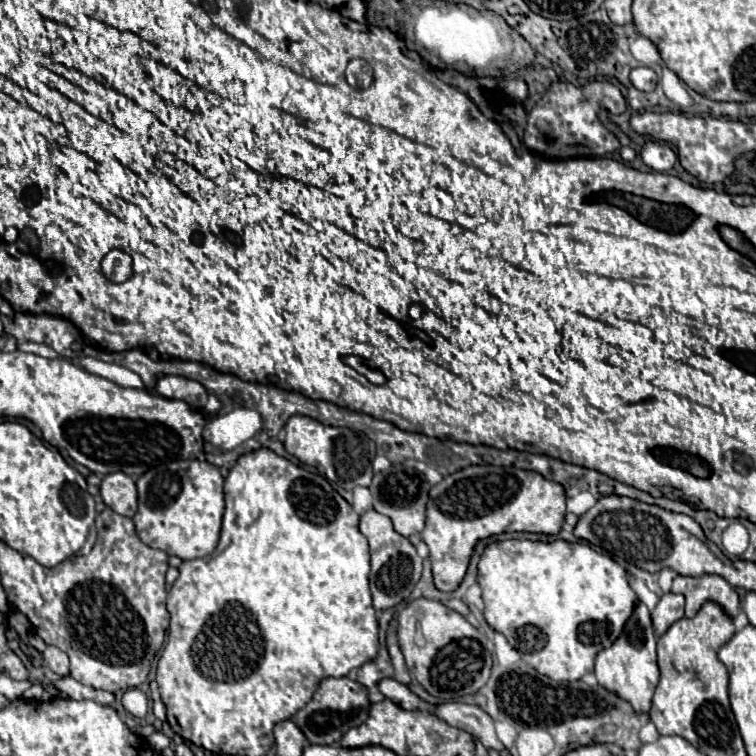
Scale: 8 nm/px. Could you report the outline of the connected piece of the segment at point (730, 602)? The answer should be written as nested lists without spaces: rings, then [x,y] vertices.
[[[706,574],[706,576],[698,576],[698,578],[690,578],[690,576],[676,576],[672,582],[672,592],[674,594],[682,594],[686,598],[686,616],[692,618],[696,616],[696,612],[700,610],[700,606],[706,600],[714,600],[718,602],[732,618],[736,618],[740,600],[738,594],[734,592],[734,588],[716,574]]]

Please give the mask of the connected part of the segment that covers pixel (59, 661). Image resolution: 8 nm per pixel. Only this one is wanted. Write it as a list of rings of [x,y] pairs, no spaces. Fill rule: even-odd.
[[[46,646],[46,650],[42,652],[46,664],[50,666],[52,672],[56,672],[58,676],[68,676],[68,656],[66,652],[62,652],[56,646]]]

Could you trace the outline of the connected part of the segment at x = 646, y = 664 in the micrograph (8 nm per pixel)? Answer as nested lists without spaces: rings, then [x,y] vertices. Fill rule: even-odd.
[[[642,602],[636,604],[632,616],[626,620],[624,630],[616,638],[616,642],[598,652],[594,674],[598,678],[598,684],[610,688],[610,692],[618,692],[618,696],[622,696],[624,700],[630,700],[636,712],[650,710],[654,688],[660,678],[660,670],[656,664],[656,636],[652,628],[650,612]]]

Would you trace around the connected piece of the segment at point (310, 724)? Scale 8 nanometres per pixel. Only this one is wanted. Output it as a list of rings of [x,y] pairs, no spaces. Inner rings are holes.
[[[348,676],[322,678],[312,700],[294,714],[294,720],[302,728],[302,732],[306,734],[306,740],[310,744],[332,746],[332,744],[338,744],[340,738],[350,728],[362,724],[368,718],[368,710],[370,710],[370,700],[368,700],[366,686],[362,686],[356,680],[350,680]]]

